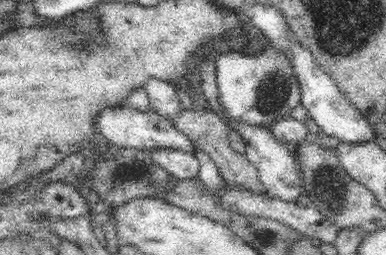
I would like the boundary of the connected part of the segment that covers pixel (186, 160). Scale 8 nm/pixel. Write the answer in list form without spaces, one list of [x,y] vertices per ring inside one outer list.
[[[161,148],[152,150],[151,157],[152,161],[156,161],[178,180],[192,180],[199,173],[199,161],[194,154],[174,148]]]

